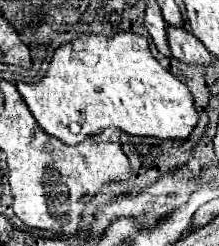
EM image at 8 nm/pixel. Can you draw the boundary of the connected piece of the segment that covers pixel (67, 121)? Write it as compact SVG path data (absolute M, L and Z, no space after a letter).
M117 32L115 36L82 34L75 42L57 46L47 74L35 84L17 82L17 90L35 116L37 124L47 134L57 136L65 144L77 144L91 134L101 134L107 126L117 126L121 132L135 136L187 140L199 118L189 88L157 62L149 50L147 38L131 32Z

